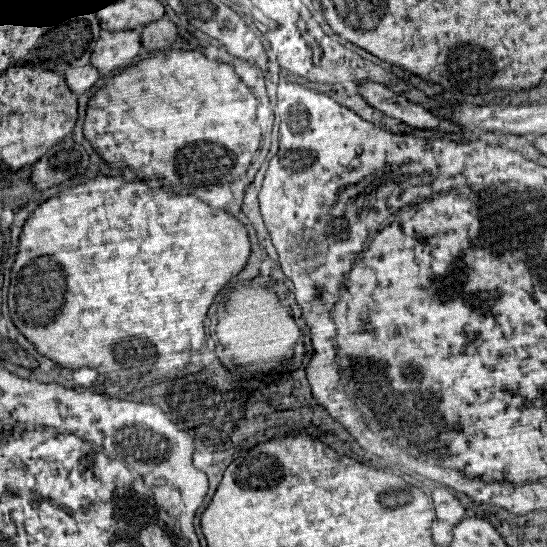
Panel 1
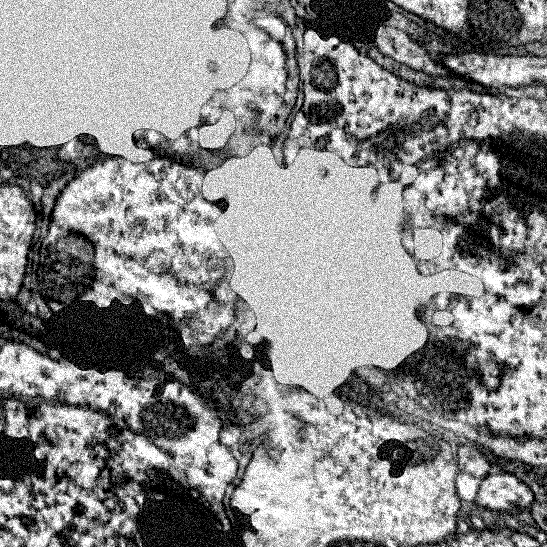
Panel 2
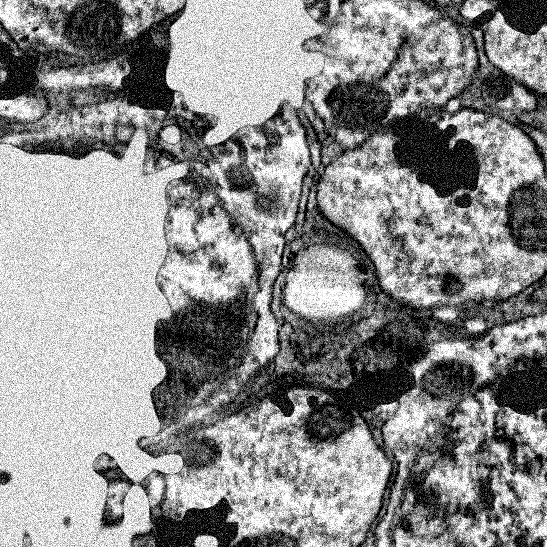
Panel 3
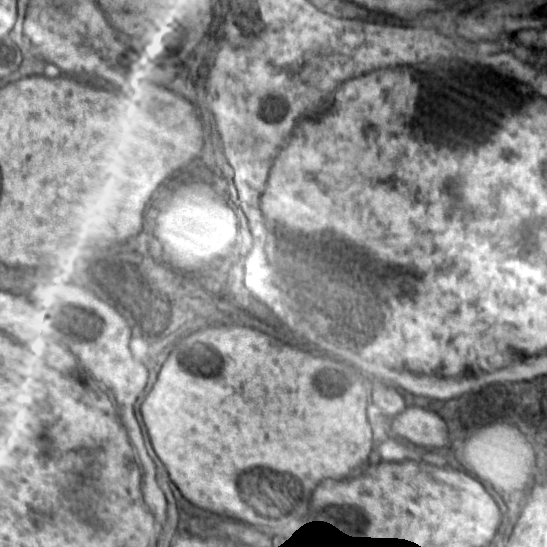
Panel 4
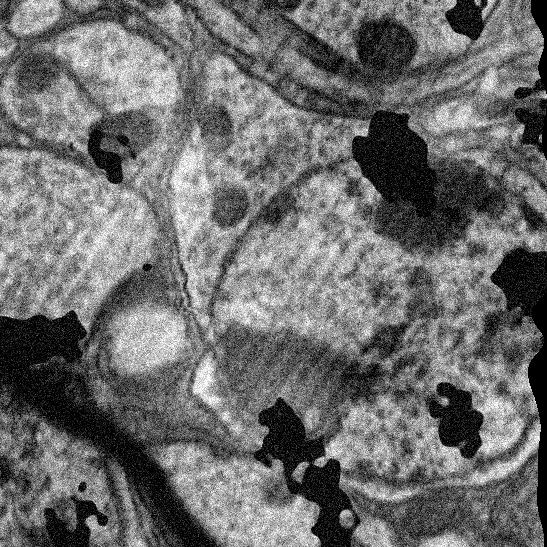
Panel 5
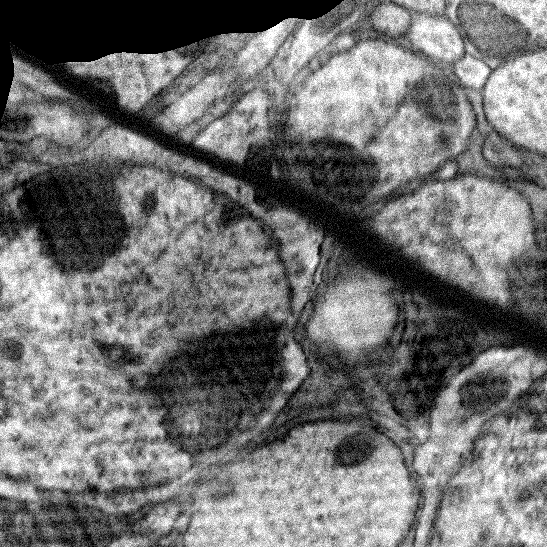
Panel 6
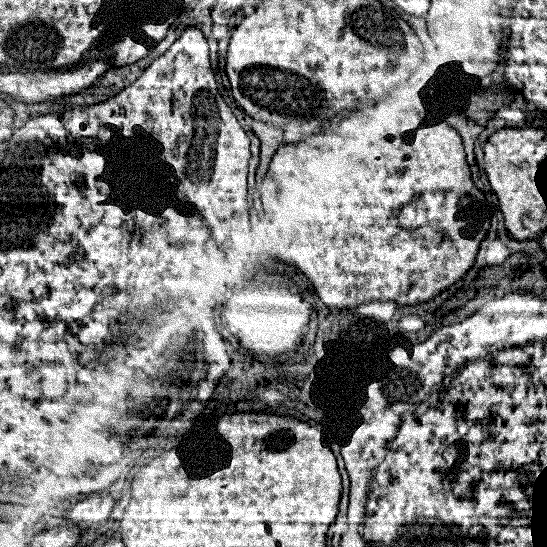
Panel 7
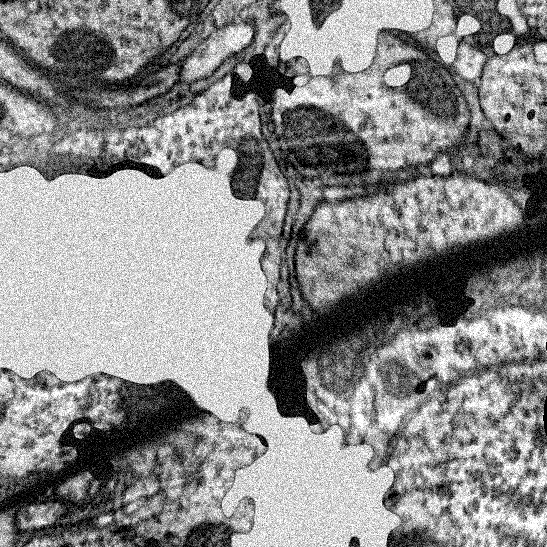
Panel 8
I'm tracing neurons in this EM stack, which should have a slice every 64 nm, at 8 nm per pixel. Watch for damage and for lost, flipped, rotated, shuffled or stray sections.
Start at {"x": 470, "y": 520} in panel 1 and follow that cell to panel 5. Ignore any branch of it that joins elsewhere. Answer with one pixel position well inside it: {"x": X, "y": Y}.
{"x": 376, "y": 535}

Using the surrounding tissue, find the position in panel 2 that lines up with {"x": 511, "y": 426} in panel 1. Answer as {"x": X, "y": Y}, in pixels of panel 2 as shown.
{"x": 536, "y": 378}

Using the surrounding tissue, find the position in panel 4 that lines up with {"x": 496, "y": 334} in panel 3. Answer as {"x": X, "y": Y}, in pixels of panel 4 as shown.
{"x": 22, "y": 303}

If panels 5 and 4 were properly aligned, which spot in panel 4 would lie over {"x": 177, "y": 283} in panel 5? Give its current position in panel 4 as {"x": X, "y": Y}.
{"x": 225, "y": 178}

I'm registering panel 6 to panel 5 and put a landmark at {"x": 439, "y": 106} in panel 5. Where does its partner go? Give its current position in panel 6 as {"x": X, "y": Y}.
{"x": 64, "y": 114}

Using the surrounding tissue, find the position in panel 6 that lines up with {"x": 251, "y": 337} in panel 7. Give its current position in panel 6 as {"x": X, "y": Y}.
{"x": 331, "y": 346}

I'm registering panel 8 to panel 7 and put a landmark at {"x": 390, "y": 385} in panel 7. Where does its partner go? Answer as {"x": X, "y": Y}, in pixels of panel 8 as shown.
{"x": 393, "y": 377}

